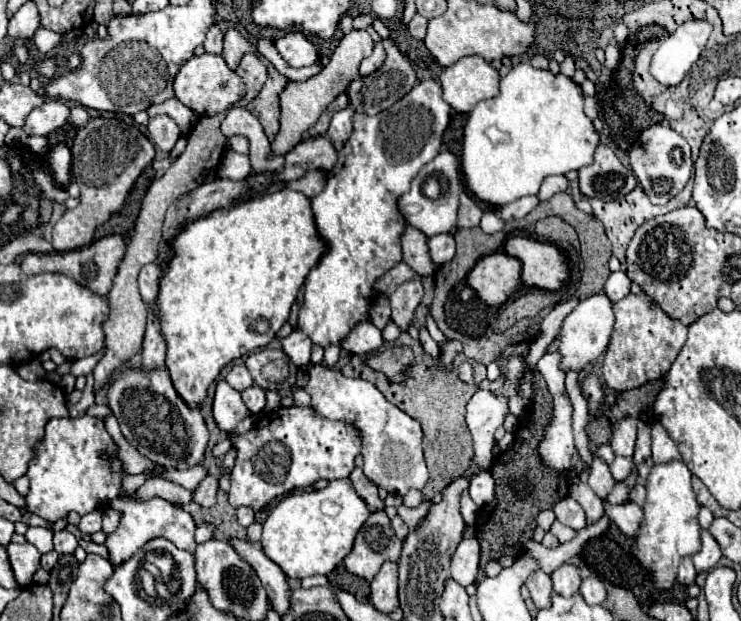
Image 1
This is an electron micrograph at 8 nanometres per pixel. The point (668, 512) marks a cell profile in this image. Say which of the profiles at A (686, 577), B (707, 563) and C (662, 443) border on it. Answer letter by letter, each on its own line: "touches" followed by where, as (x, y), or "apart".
A: touches (679, 563)
B: touches (700, 543)
C: touches (667, 461)

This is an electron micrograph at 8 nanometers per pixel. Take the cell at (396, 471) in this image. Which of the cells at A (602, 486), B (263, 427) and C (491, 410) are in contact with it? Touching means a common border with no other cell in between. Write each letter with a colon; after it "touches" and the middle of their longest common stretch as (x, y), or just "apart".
A: apart
B: touches (342, 421)
C: apart

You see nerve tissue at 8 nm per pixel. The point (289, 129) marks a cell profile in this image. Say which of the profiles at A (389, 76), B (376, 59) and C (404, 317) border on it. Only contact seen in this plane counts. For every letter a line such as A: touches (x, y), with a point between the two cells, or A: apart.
A: touches (351, 82)
B: touches (364, 58)
C: apart

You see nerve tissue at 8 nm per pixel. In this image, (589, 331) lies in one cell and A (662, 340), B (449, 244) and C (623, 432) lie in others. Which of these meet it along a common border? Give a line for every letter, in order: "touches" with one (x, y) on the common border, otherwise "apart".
A: touches (613, 326)
B: apart
C: apart

